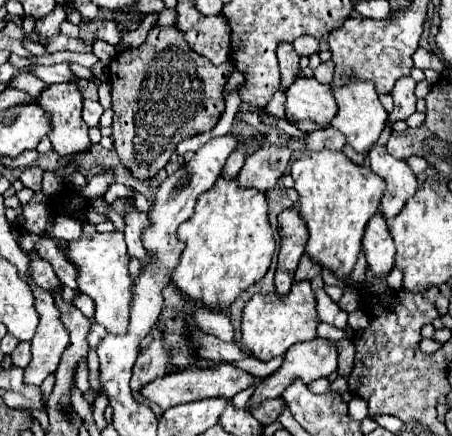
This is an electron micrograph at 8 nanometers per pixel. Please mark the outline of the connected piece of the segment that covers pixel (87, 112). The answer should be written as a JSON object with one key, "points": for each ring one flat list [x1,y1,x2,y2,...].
{"points":[[84,100,84,112,82,112,82,116,84,116,84,120,86,120,88,126,98,126,98,120,100,120,102,112,104,112,104,110,102,110,100,102]]}

